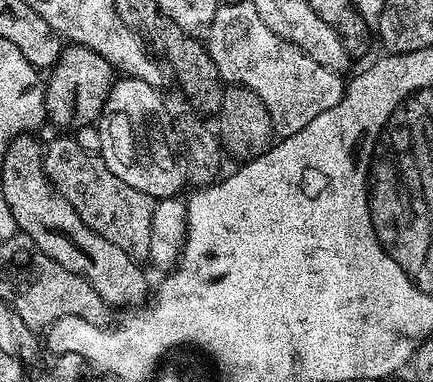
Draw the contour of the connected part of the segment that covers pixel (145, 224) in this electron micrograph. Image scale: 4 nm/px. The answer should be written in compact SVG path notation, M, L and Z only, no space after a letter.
M76 138L53 139L44 148L45 172L57 192L79 213L79 217L99 237L119 245L127 257L138 261L148 260L151 249L151 217L155 213L155 201L147 193L119 181L102 161L100 154L83 149Z

